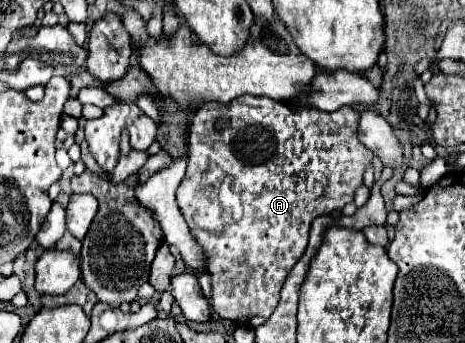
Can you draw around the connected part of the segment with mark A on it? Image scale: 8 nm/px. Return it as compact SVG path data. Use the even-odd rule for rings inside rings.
M243 95L239 99L233 99L231 103L209 101L209 103L203 103L197 109L197 113L193 117L193 123L191 123L187 173L177 187L177 203L181 207L181 213L183 213L185 221L191 227L193 235L197 235L199 245L207 251L207 257L209 257L207 267L209 267L209 277L211 277L211 283L213 283L213 311L221 319L231 319L239 325L249 325L249 327L257 327L263 321L267 321L269 315L275 311L275 307L279 303L279 291L281 291L289 271L293 269L293 265L305 253L313 219L319 217L319 215L329 215L337 209L341 211L347 203L353 201L355 189L363 183L363 171L365 171L367 163L373 161L373 153L357 139L355 127L357 127L357 119L355 119L355 109L353 107L341 107L335 113L323 113L323 111L315 111L315 109L299 109L299 107L289 105L289 103L279 103L279 101L273 101L273 99L267 99L267 97L253 97L253 95ZM219 119L227 119L227 127L223 131L217 131L215 125L213 125Z

